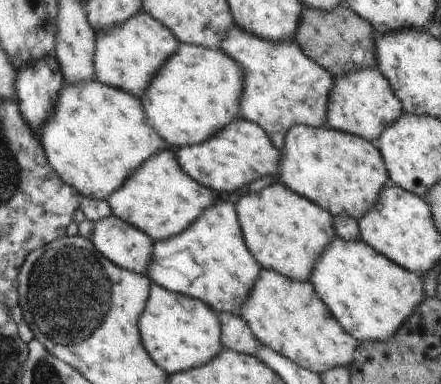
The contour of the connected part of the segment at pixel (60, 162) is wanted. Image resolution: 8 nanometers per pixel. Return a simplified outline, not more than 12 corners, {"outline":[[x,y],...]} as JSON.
{"outline":[[64,84],[38,133],[82,197],[107,201],[172,146],[140,98]]}

